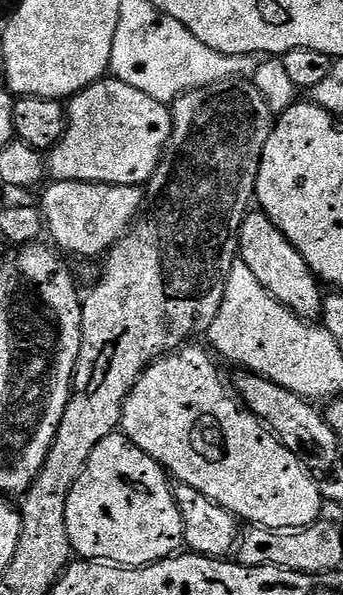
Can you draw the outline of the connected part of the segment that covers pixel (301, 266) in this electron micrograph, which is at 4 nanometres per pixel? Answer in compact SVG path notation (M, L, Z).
M260 209L246 215L243 221L239 259L247 265L247 269L251 269L251 273L255 273L259 285L263 285L263 289L267 289L275 301L291 309L301 319L320 320L323 287L317 274L309 268L307 261L303 261L303 257L299 257L299 249L295 249L295 245L283 237L280 229Z

